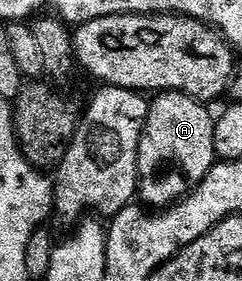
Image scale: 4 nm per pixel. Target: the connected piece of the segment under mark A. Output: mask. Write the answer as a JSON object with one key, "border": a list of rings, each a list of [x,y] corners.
{"border":[[[163,91],[153,96],[150,112],[142,130],[142,140],[138,142],[138,190],[137,198],[147,208],[165,209],[177,203],[183,195],[190,194],[204,181],[204,177],[214,168],[214,119],[205,111],[197,99],[181,95],[179,91]]]}

